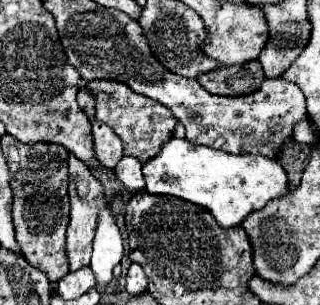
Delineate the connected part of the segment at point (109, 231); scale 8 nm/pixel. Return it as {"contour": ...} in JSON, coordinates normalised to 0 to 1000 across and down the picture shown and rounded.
{"contour":[[[322,682],[309,695],[303,721],[303,761],[291,793],[291,846],[284,846],[284,885],[297,898],[297,918],[309,931],[334,931],[353,911],[353,879],[384,846],[384,780],[359,734],[359,708],[341,682]]]}

